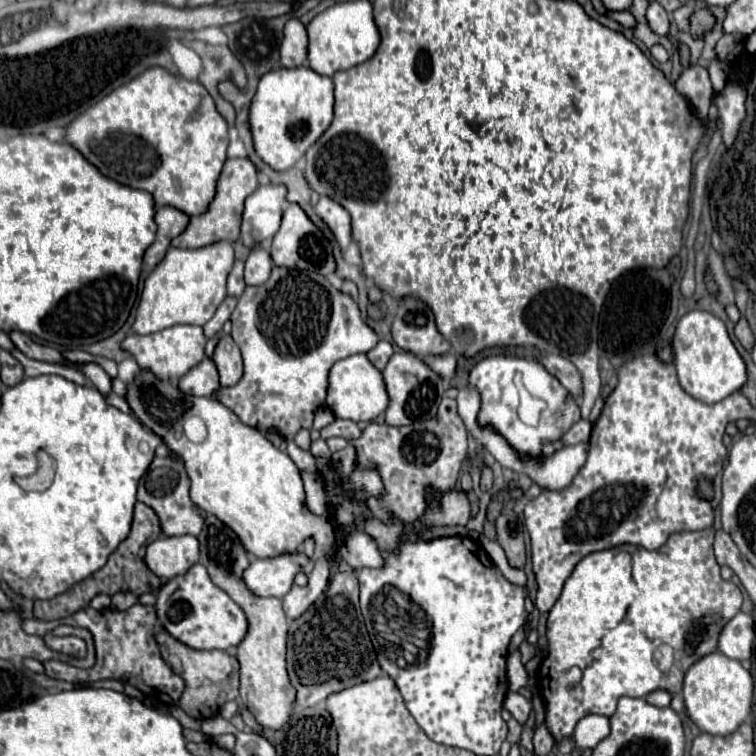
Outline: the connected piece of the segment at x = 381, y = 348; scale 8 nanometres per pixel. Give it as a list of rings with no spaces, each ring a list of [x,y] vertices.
[[[379,341],[371,351],[367,351],[369,361],[371,361],[379,371],[383,371],[383,367],[387,365],[387,361],[389,361],[391,355],[393,355],[393,347],[391,347],[391,343],[387,343],[387,341]]]

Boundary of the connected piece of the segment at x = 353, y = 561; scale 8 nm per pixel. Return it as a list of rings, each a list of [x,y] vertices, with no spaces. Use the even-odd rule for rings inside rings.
[[[359,531],[347,535],[339,551],[341,551],[341,557],[355,569],[383,565],[383,557],[381,557],[381,551],[377,549],[377,541],[371,535],[365,535]]]

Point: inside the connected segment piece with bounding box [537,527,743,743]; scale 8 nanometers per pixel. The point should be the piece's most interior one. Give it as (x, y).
(618, 605)

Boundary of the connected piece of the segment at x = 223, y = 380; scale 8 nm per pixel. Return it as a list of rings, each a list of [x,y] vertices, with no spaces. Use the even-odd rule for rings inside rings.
[[[221,335],[219,343],[215,345],[215,353],[211,359],[219,371],[219,383],[221,385],[231,387],[243,377],[241,353],[239,353],[239,347],[235,345],[231,335]]]

